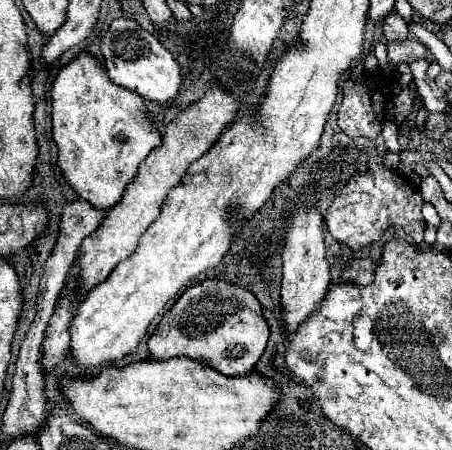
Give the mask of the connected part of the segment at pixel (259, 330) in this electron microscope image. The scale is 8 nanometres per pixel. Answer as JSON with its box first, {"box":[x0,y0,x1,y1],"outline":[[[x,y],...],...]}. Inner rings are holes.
{"box":[148,280,268,376],"outline":[[[206,280],[190,286],[164,314],[162,322],[148,340],[148,350],[154,360],[168,360],[178,354],[188,354],[188,358],[208,364],[224,376],[244,376],[254,370],[256,360],[266,348],[268,334],[262,304],[252,292],[222,280]],[[214,284],[220,288],[214,290]]]}

